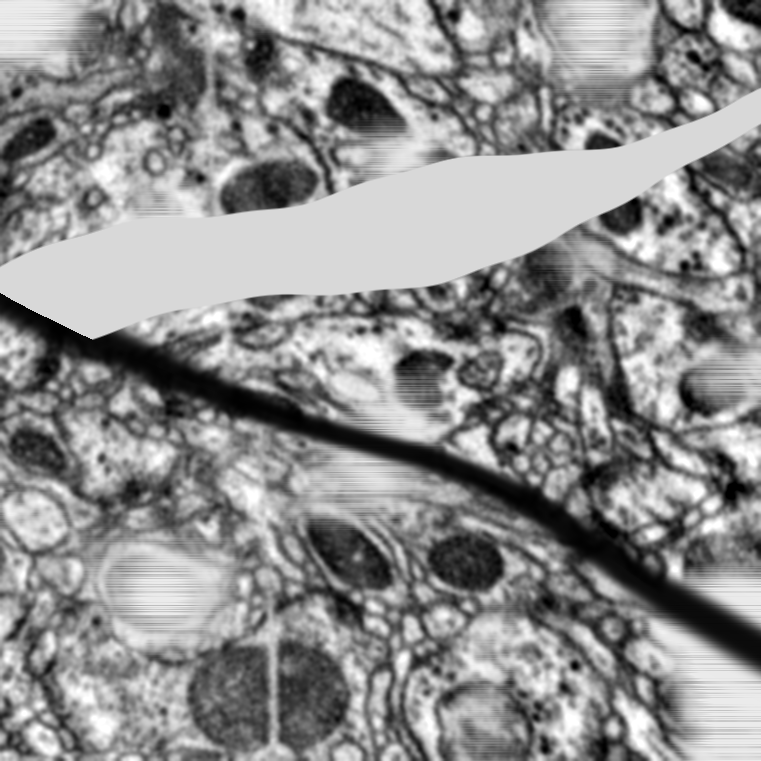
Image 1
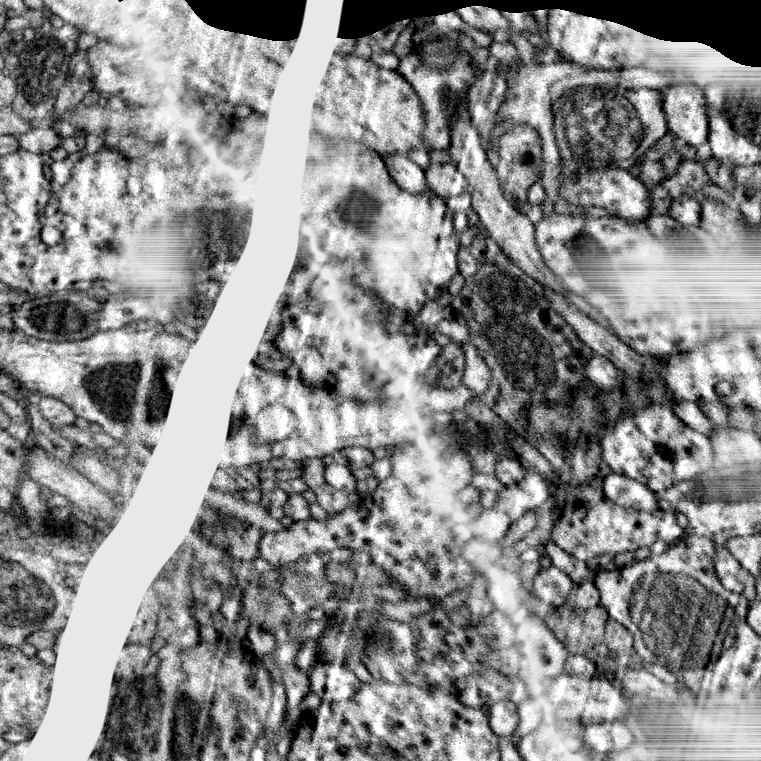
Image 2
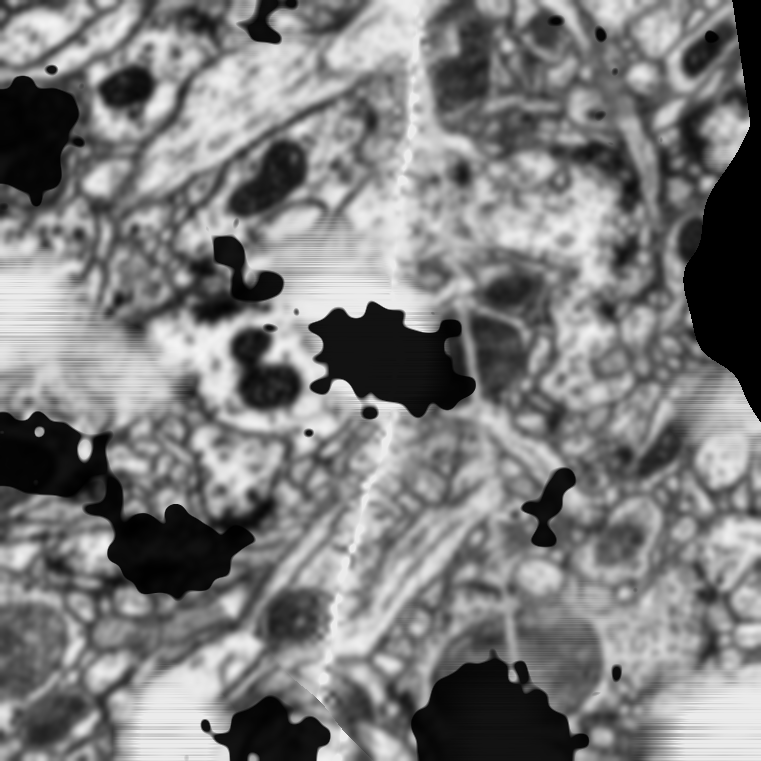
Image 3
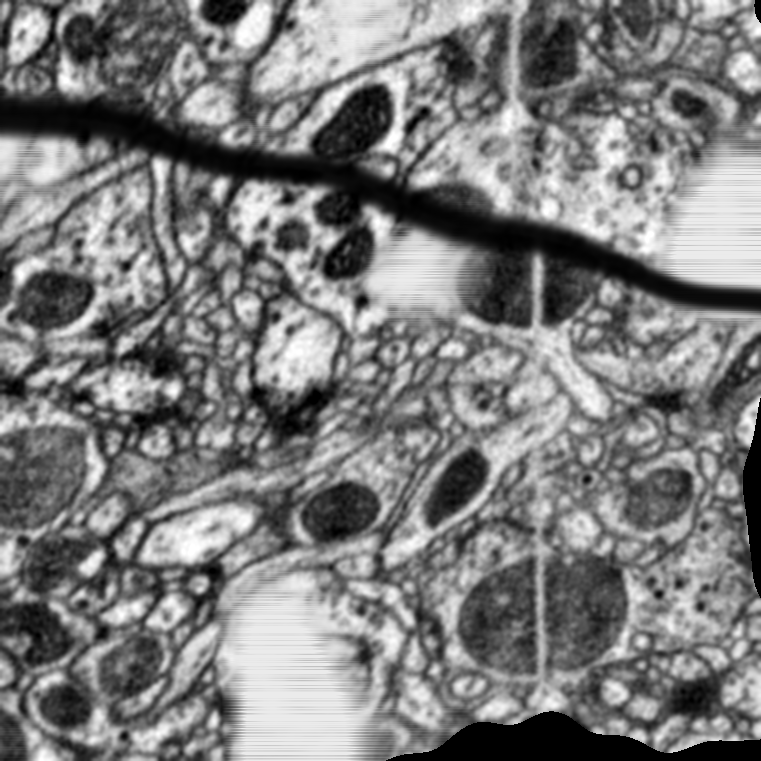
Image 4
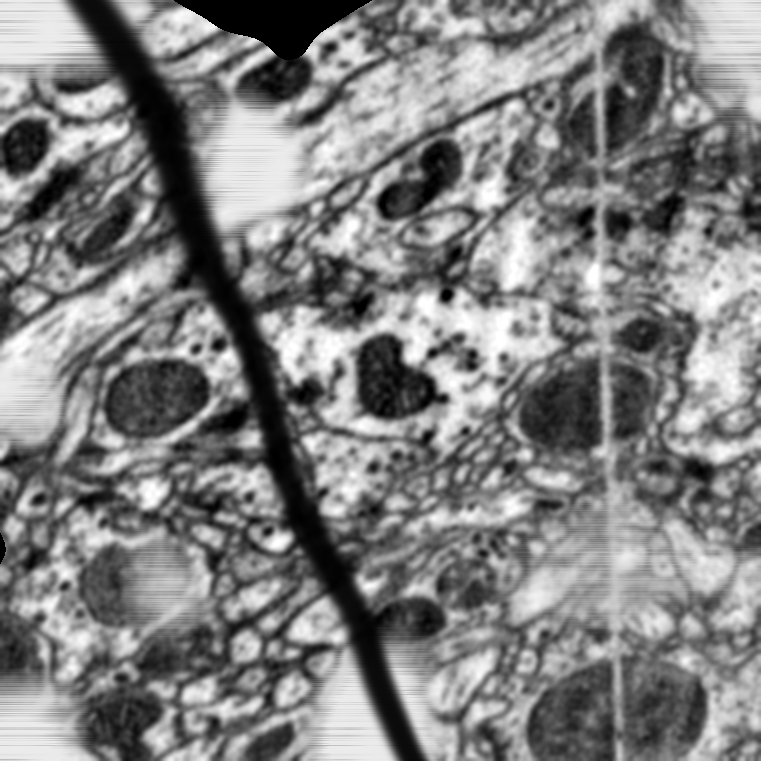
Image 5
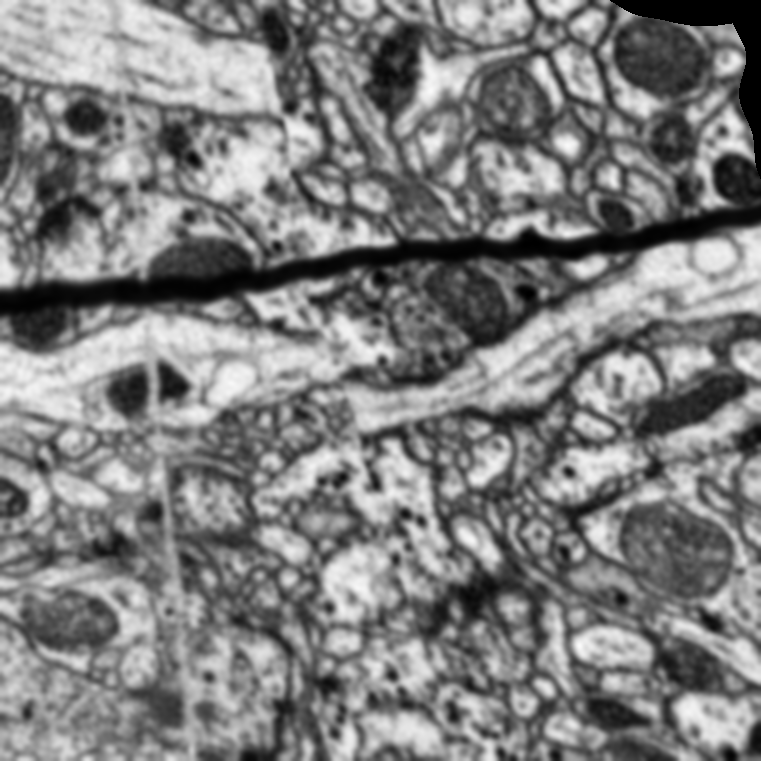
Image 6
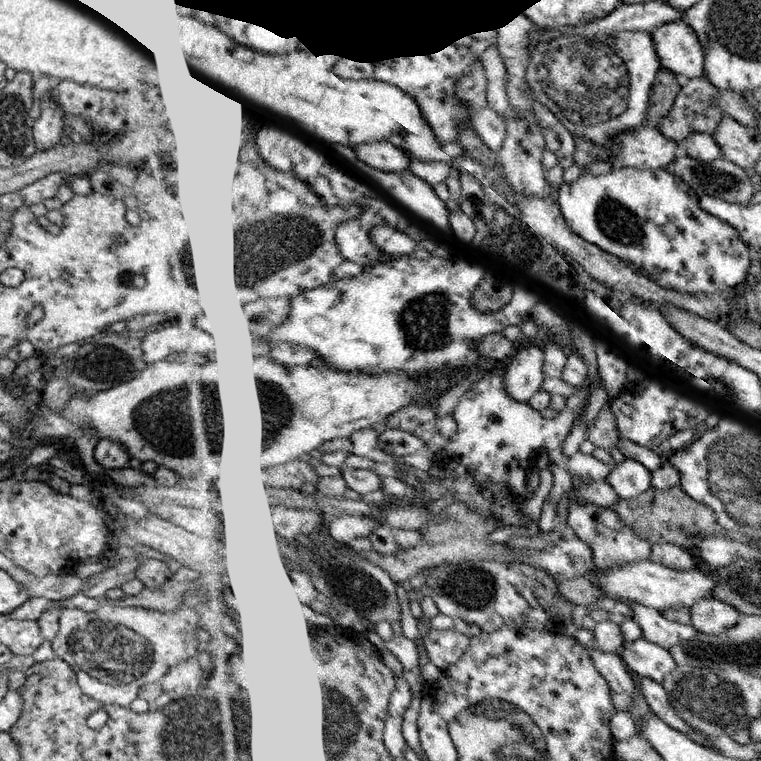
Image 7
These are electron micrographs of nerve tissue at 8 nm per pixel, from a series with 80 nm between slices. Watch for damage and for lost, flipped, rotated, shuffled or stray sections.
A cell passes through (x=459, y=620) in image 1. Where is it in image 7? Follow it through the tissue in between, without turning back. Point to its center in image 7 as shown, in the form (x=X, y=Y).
(x=443, y=649)

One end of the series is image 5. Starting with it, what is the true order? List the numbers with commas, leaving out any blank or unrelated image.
5, 3, 4, 1, 7, 2, 6

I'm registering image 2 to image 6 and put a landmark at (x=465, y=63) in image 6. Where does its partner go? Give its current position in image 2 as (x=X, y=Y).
(x=563, y=78)

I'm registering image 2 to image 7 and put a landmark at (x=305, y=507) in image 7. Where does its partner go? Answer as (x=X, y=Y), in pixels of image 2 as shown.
(x=240, y=519)

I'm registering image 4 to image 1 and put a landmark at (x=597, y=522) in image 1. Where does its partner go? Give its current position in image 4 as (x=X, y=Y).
(x=172, y=408)

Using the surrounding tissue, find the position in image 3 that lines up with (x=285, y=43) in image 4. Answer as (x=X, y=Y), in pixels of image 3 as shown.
(x=196, y=116)

